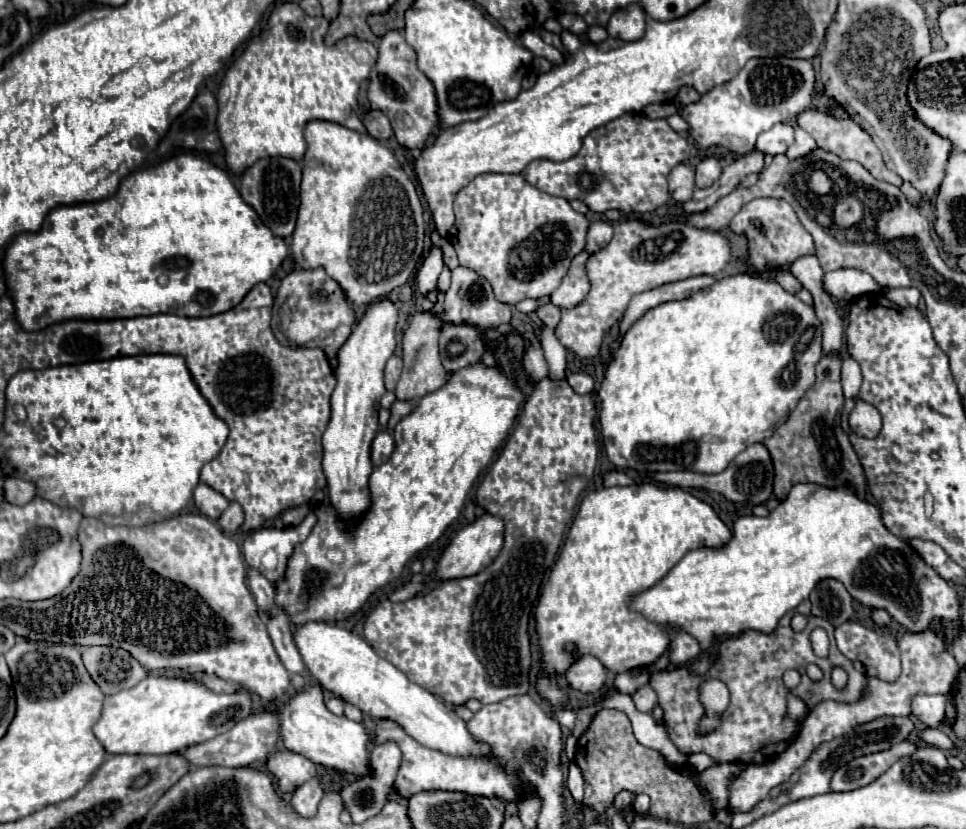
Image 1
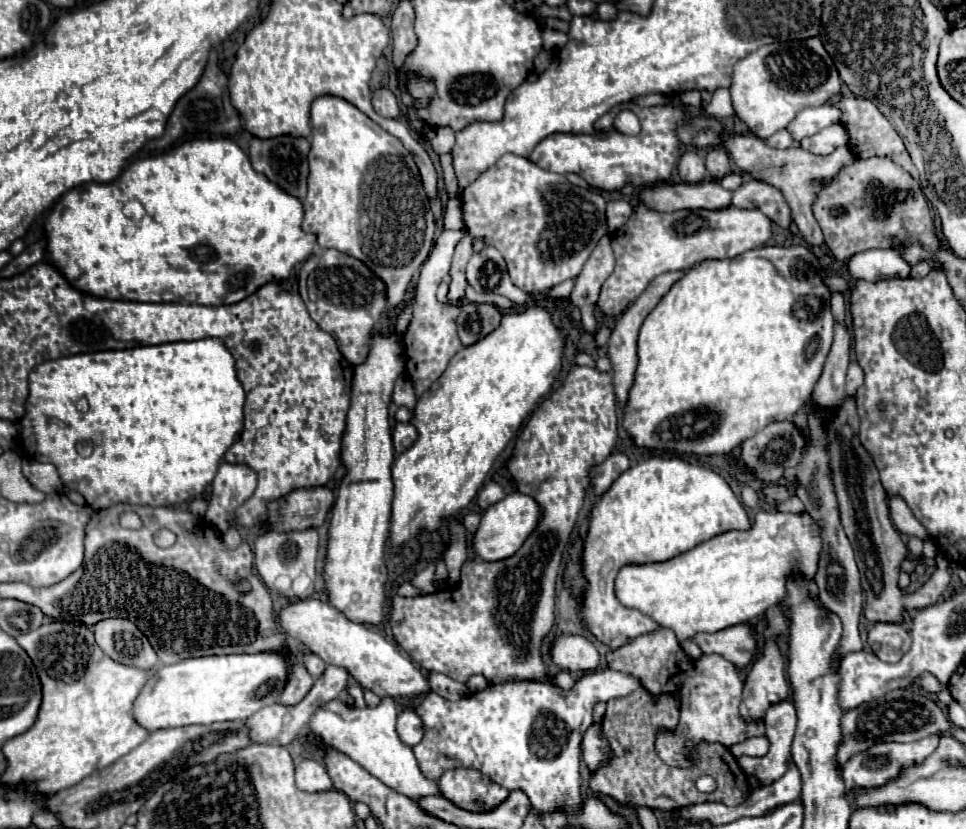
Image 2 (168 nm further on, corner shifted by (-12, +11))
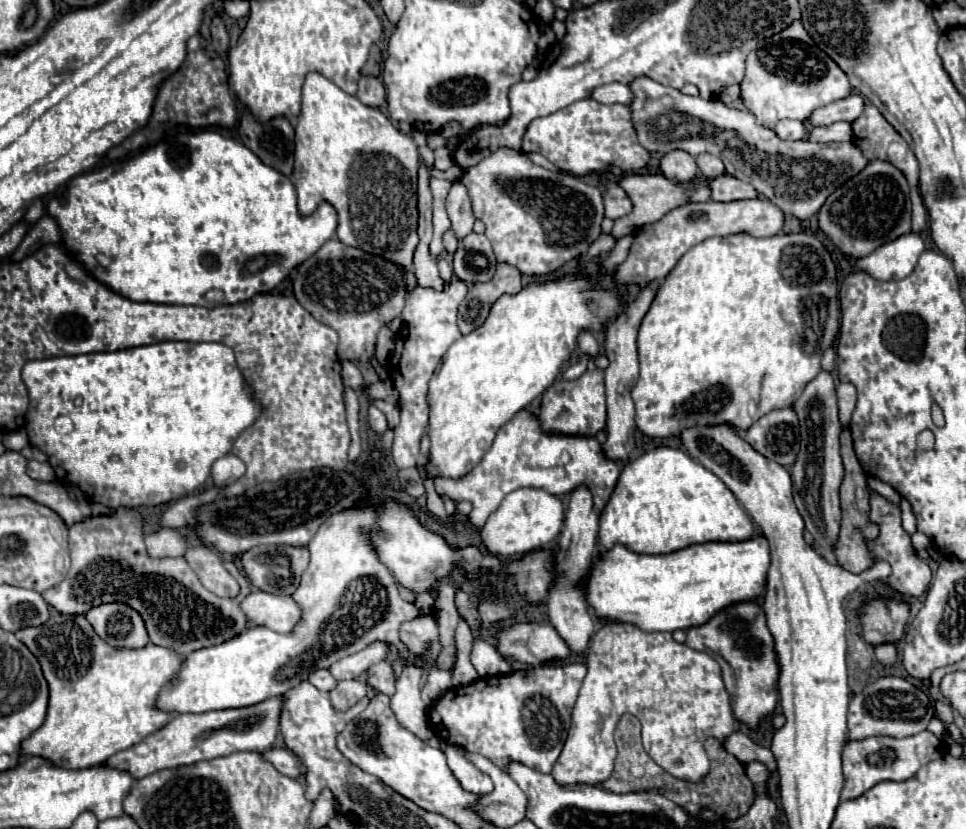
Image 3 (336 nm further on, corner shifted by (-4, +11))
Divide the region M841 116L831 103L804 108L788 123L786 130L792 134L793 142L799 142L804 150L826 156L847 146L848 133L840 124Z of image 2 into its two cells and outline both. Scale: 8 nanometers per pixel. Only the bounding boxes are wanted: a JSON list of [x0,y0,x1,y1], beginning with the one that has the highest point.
[[786,103,841,142],[799,123,848,156]]

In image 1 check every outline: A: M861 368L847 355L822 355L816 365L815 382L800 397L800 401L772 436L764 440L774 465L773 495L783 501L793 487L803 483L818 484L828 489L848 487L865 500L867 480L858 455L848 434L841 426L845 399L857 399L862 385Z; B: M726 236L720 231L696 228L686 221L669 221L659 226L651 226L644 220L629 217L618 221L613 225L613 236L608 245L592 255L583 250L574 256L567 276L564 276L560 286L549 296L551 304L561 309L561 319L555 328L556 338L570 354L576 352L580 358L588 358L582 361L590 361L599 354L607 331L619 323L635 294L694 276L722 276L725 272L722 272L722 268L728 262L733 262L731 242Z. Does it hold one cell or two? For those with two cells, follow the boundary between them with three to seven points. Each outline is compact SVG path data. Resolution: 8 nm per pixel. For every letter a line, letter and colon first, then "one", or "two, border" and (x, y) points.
A: two, border (842, 356), (840, 385), (842, 395), (845, 398)
B: two, border (591, 255), (586, 263), (586, 274), (590, 286), (584, 299), (573, 307), (561, 309)

